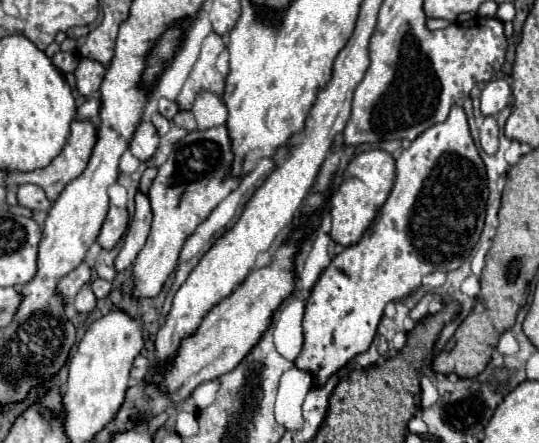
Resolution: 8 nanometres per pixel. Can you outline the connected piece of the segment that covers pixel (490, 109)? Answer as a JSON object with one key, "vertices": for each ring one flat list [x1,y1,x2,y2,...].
{"vertices":[[492,79,490,83,486,83,480,95,482,115,498,115,498,111,502,111,508,105,510,95,510,83,506,79]]}

